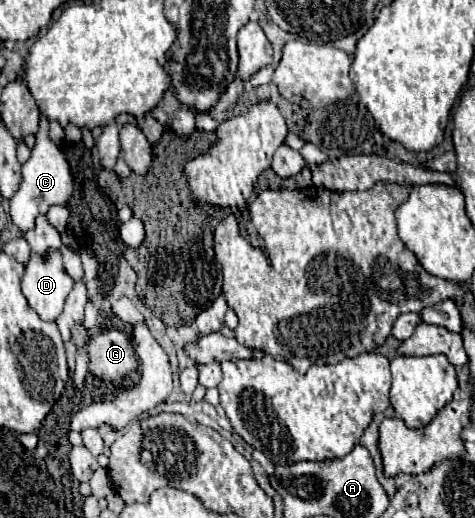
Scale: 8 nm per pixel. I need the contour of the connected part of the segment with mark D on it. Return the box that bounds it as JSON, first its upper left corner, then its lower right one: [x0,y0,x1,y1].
[22,250,74,322]

